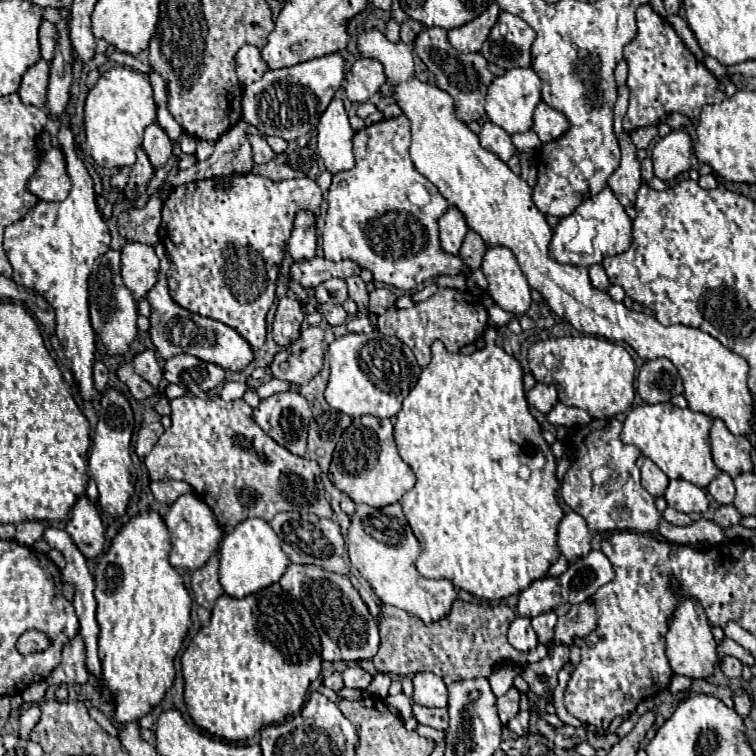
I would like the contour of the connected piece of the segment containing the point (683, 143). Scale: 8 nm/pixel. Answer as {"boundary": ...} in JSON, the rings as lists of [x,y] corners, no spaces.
{"boundary":[[[672,130],[668,136],[660,138],[652,148],[654,174],[660,180],[670,182],[682,172],[690,170],[690,158],[692,158],[692,140],[688,132]]]}

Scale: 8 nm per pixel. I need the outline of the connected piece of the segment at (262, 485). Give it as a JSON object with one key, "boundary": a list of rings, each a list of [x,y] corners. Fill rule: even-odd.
{"boundary":[[[186,394],[170,400],[170,408],[172,426],[164,430],[152,452],[144,458],[148,474],[152,480],[188,482],[194,494],[200,496],[214,510],[214,516],[224,534],[232,532],[246,518],[262,518],[268,522],[278,512],[288,510],[312,512],[318,518],[332,518],[332,508],[320,480],[320,466],[314,460],[288,452],[284,446],[276,444],[266,432],[262,432],[262,428],[252,418],[252,408],[244,400],[226,402],[220,396],[202,400]]]}

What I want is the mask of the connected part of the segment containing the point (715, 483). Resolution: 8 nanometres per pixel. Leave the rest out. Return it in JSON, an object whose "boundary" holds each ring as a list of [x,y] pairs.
{"boundary":[[[720,472],[720,476],[710,482],[708,492],[714,496],[714,500],[718,504],[722,504],[722,506],[724,504],[732,504],[732,500],[734,500],[734,484],[732,484],[732,478],[726,472]]]}

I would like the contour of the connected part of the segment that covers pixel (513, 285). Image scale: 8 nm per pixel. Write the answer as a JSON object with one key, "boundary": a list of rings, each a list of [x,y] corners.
{"boundary":[[[486,246],[482,266],[488,280],[488,292],[492,300],[506,312],[522,316],[530,304],[530,286],[522,274],[516,256],[506,246]]]}

